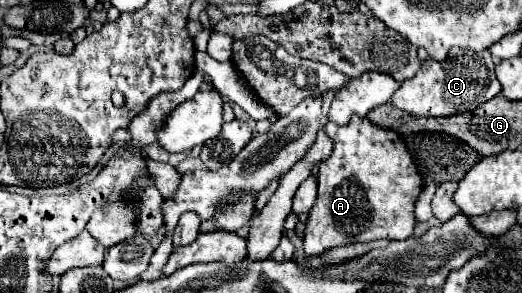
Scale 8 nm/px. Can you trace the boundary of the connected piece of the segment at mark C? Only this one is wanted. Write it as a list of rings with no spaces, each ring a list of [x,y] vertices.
[[[453,48],[449,58],[443,62],[425,60],[419,72],[401,84],[391,102],[399,110],[405,110],[413,116],[451,116],[469,112],[495,98],[499,92],[501,84],[495,78],[495,66],[489,50],[473,52],[467,48]]]

